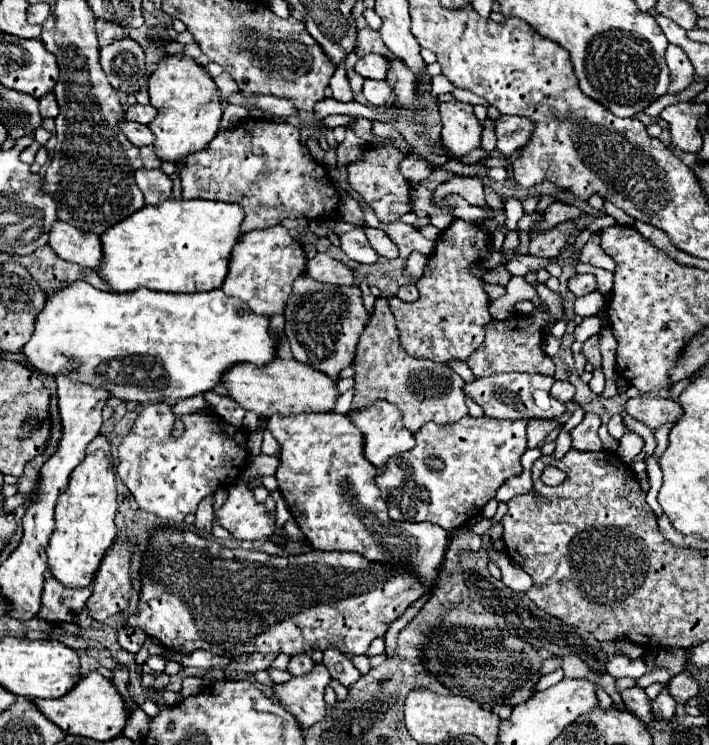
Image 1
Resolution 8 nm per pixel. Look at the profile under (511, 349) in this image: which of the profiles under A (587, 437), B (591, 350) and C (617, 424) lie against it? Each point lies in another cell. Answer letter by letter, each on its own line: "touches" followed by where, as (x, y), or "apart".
A: apart
B: apart
C: apart

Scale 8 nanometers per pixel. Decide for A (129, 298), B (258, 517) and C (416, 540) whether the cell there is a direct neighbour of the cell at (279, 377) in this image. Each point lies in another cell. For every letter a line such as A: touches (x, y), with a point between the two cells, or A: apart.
A: touches (247, 362)
B: apart
C: touches (299, 413)

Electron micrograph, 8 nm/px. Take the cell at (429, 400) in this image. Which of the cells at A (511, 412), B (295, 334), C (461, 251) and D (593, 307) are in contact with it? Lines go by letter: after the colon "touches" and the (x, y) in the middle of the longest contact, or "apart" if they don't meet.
A: touches (463, 391)
B: touches (357, 342)
C: touches (401, 342)
D: apart

